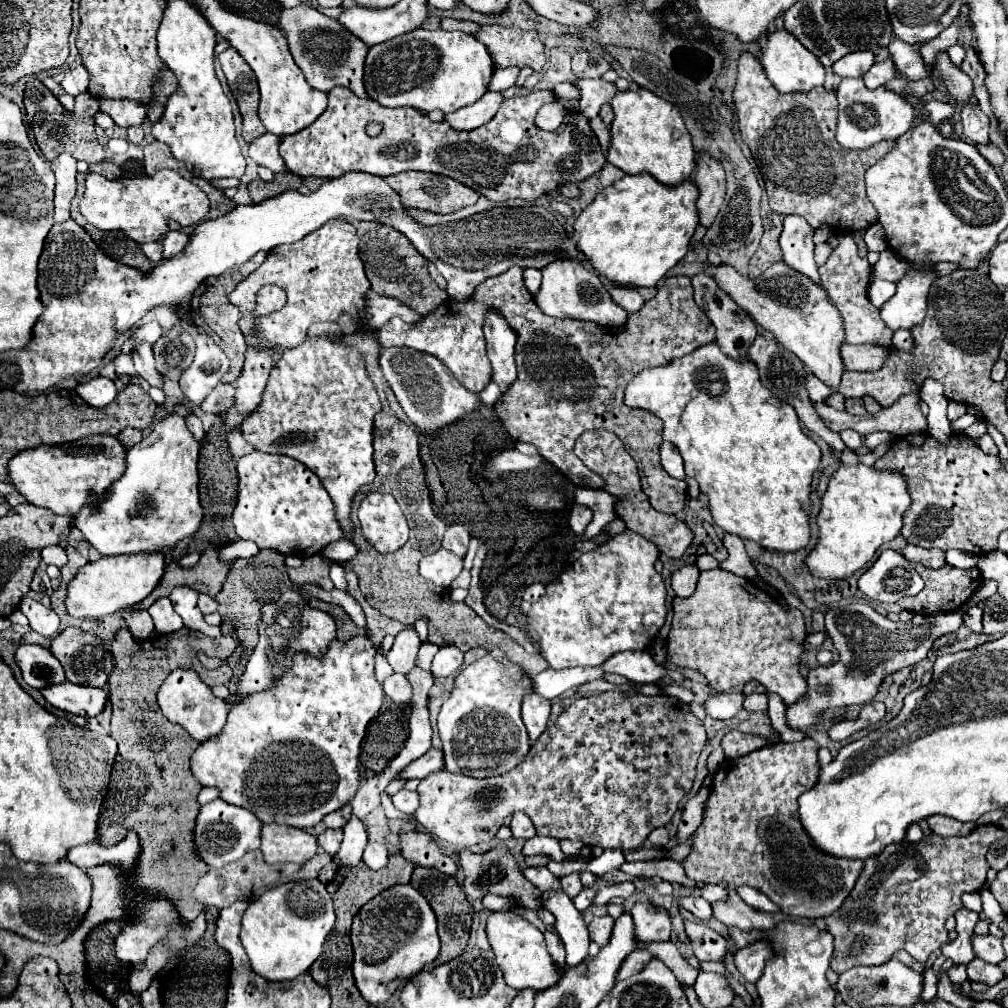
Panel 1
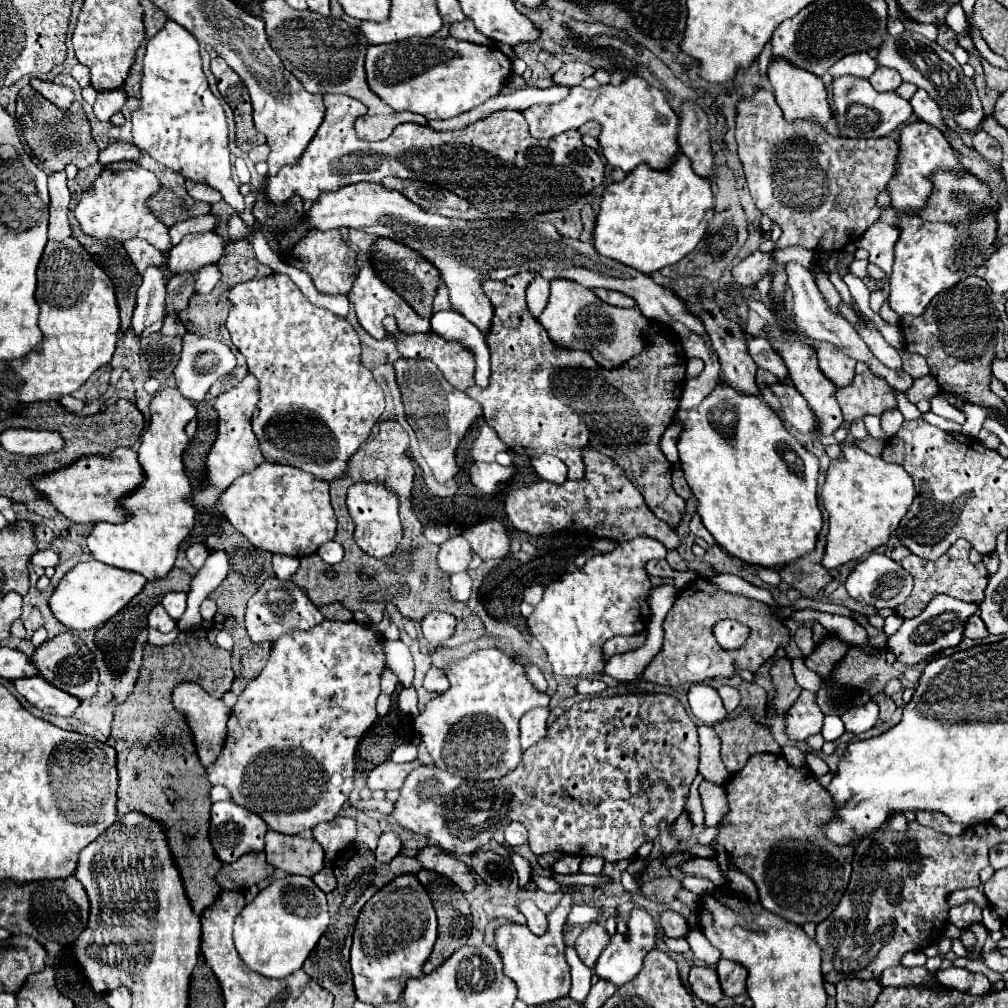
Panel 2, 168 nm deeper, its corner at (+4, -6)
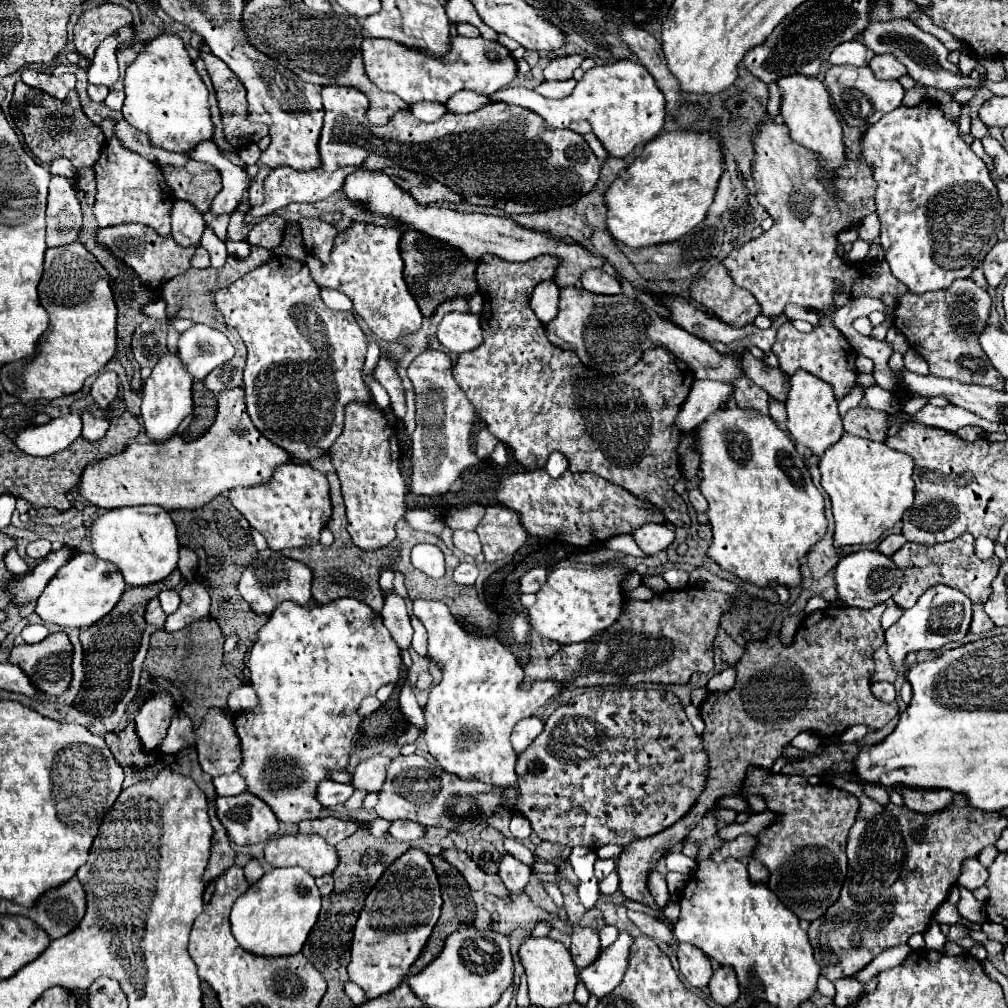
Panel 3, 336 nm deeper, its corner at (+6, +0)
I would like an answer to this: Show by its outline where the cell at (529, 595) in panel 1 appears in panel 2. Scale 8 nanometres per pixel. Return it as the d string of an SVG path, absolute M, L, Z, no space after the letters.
M533 584L533 586L529 586L529 588L523 592L523 600L525 600L527 604L535 606L535 604L541 600L541 594L543 594L543 586Z

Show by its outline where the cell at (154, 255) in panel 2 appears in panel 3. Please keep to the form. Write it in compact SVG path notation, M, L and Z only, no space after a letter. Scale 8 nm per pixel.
M117 224L117 226L109 226L109 228L99 228L95 240L103 248L107 248L113 256L123 260L129 268L133 268L133 272L139 276L141 284L145 284L151 290L159 290L159 288L163 288L165 282L183 274L191 266L193 252L197 250L197 246L181 248L173 240L171 234L157 236L157 232L153 232L153 228L149 228L145 224Z

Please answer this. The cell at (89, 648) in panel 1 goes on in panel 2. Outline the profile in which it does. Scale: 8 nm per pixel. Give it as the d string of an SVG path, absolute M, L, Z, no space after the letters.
M63 632L63 634L59 634L59 636L55 636L53 640L43 642L43 644L35 650L35 654L33 654L31 660L33 660L35 666L41 670L41 676L43 676L47 682L51 682L53 686L57 686L57 688L73 694L75 698L85 700L85 698L91 698L91 696L97 694L99 670L97 670L97 666L93 664L93 654L91 654L91 650L87 648L87 644L85 644L79 636L75 636L73 632Z

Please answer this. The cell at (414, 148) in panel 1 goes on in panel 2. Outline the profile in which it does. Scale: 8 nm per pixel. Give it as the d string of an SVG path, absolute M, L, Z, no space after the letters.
M325 94L325 118L309 142L307 150L299 158L295 166L285 166L279 170L277 176L267 178L265 194L273 204L281 204L289 200L293 194L299 194L303 200L315 202L321 192L325 190L339 190L341 186L355 184L355 182L381 182L387 176L397 176L397 178L409 178L409 180L421 180L421 182L435 182L457 196L465 198L471 206L475 206L479 212L489 212L489 210L509 210L509 212L519 212L519 214L541 214L541 212L551 212L551 210L563 210L583 196L587 196L595 186L599 186L605 178L605 160L603 156L585 146L581 140L579 130L571 130L565 134L559 134L557 138L551 140L537 140L531 138L527 120L523 118L523 112L513 112L513 110L499 110L491 114L489 118L483 118L463 130L455 132L435 132L429 126L419 126L419 124L401 124L393 130L393 134L383 140L383 142L365 142L359 140L355 134L353 122L363 116L363 104L349 98L349 96L339 96L339 94Z

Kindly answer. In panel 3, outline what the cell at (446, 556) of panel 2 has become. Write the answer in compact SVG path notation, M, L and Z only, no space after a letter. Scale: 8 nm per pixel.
M455 530L453 534L453 544L469 554L469 556L477 556L481 552L481 540L477 536L477 532L467 532L467 530Z

